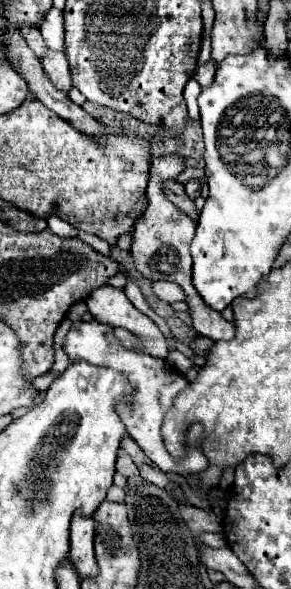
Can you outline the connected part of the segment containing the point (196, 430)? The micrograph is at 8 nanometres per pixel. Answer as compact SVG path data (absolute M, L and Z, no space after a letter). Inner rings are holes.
M75 321L65 337L65 347L63 347L69 355L71 361L79 361L85 359L87 363L99 365L99 367L111 367L121 371L131 385L141 385L141 391L131 391L129 397L125 397L127 403L119 403L117 411L123 419L123 423L127 425L129 435L141 447L147 455L161 471L165 473L177 473L177 475L193 475L193 473L203 473L209 467L209 461L203 453L201 447L201 439L205 439L205 427L201 423L193 423L193 427L187 433L187 441L189 445L185 445L185 455L179 459L173 459L165 447L165 441L161 437L161 425L163 419L167 415L167 411L173 405L173 399L179 395L179 391L189 387L189 381L175 369L171 369L171 365L163 359L151 357L151 355L141 355L141 353L133 353L127 351L123 347L119 347L119 343L115 343L113 337L113 329L95 321Z

